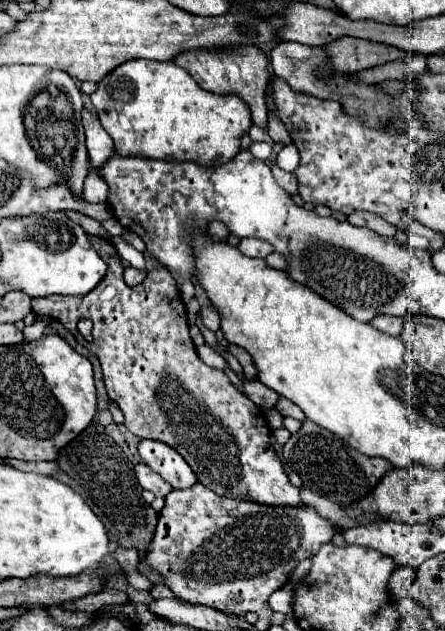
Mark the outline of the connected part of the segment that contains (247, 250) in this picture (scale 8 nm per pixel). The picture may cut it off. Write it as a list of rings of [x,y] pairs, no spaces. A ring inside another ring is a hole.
[[[243,238],[237,248],[241,254],[245,254],[249,258],[265,258],[267,254],[273,252],[273,248],[269,246],[268,242],[257,238]]]

